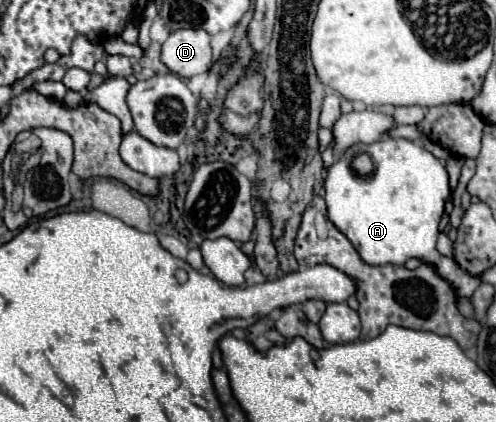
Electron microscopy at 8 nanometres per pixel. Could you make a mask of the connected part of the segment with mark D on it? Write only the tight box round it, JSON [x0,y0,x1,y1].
[162,28,212,78]

